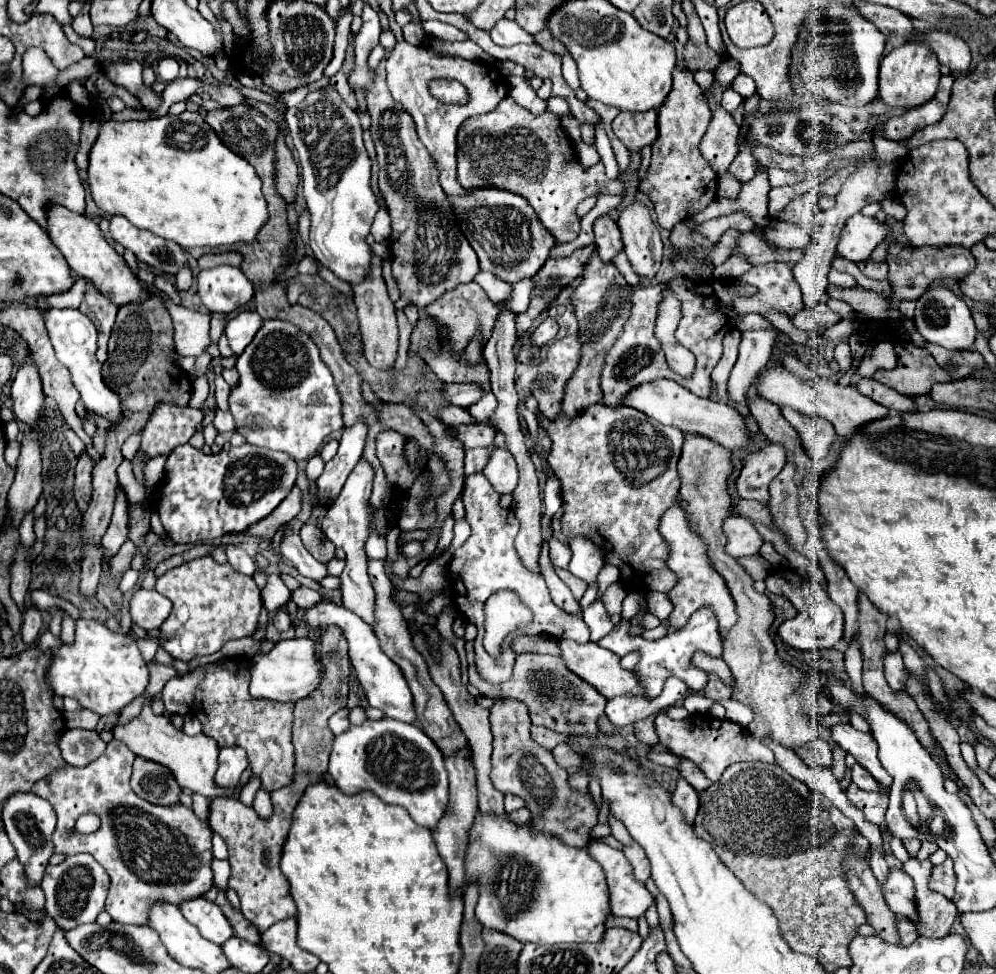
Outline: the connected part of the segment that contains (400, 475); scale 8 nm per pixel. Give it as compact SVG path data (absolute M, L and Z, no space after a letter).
M381 431L377 435L377 459L381 461L389 483L393 483L397 489L407 491L413 485L415 475L409 469L403 451L405 437L397 431Z

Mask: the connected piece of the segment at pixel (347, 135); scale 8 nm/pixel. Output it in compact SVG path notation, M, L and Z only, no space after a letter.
M323 87L319 91L309 93L303 103L285 111L285 121L289 125L293 143L299 151L301 159L301 177L303 177L303 193L307 207L311 211L311 249L317 261L329 267L339 279L345 283L361 283L365 275L369 275L371 263L371 247L367 245L367 235L371 231L373 217L377 213L377 199L371 191L371 159L363 147L363 129L359 117L347 103L339 97L333 87Z

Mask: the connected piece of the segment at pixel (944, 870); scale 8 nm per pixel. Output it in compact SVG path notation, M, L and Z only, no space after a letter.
M945 859L943 865L937 865L933 867L933 873L931 873L931 881L929 881L929 887L941 895L945 895L947 899L953 899L953 893L955 893L955 871L953 871L953 859Z

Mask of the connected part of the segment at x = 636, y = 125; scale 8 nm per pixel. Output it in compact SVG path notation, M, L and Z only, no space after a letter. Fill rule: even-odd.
M645 111L645 113L619 113L611 129L615 137L633 153L639 151L645 145L651 145L657 137L657 111Z

